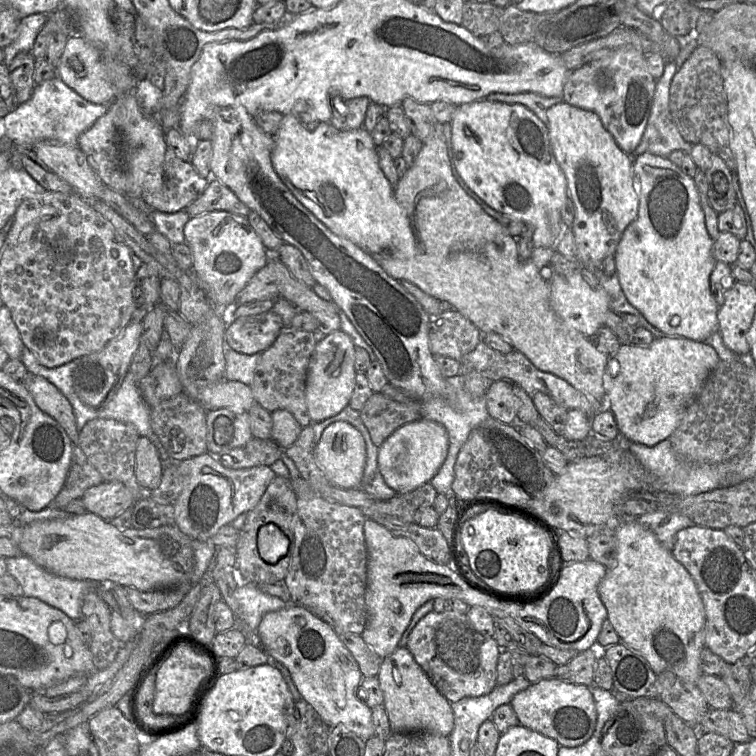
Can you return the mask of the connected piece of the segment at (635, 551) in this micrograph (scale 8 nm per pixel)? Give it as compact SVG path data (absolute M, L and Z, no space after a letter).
M623 519L616 529L617 556L615 565L608 567L598 585L598 593L606 607L607 619L613 625L620 640L628 648L638 651L658 675L671 671L681 679L697 684L703 674L700 654L705 647L704 629L706 613L701 595L687 569L678 562L647 527L636 519Z

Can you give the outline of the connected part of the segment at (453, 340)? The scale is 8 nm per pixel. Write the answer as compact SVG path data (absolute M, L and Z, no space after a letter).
M454 309L431 319L428 336L433 356L449 357L459 362L483 340L482 332Z

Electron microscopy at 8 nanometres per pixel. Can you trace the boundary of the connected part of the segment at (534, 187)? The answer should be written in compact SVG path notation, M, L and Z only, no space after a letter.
M482 98L458 106L458 109L451 120L451 139L455 167L464 183L491 208L510 218L520 220L527 226L533 226L534 232L531 241L533 242L534 247L552 248L554 252L555 250L553 248L555 248L555 245L564 230L561 218L561 209L568 197L568 187L565 174L554 156L550 144L548 127L545 125L545 123L523 104L507 104Z

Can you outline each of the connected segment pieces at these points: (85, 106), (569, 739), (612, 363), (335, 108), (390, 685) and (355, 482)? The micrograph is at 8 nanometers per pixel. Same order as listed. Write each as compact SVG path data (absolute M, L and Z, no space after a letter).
M59 76L36 85L31 98L4 117L5 137L15 146L33 149L42 140L77 147L79 137L108 111L108 104L91 103L68 87Z
M556 678L541 679L515 694L509 704L518 718L519 725L556 740L560 746L582 745L589 740L595 730L597 718L595 703L589 687L585 685L564 682Z
M670 336L655 338L652 343L646 347L639 347L634 344L621 344L618 350L614 354L609 356L610 358L607 364L607 372L610 373L610 375L612 376L612 388L608 392L610 411L615 417L620 434L622 434L630 441L640 443L646 446L656 445L660 441L668 438L674 432L685 411L696 399L711 371L720 361L720 358L718 357L715 349L709 344L706 344L705 342L694 341L688 338Z
M333 95L331 98L331 125L339 130L354 130L362 127L370 102L367 97L346 100Z
M398 647L383 659L377 679L392 732L428 731L447 737L450 735L454 727L451 703L438 691L406 647Z
M336 421L323 432L316 445L315 459L330 482L343 489L359 488L366 465L366 443L362 434L350 423Z

